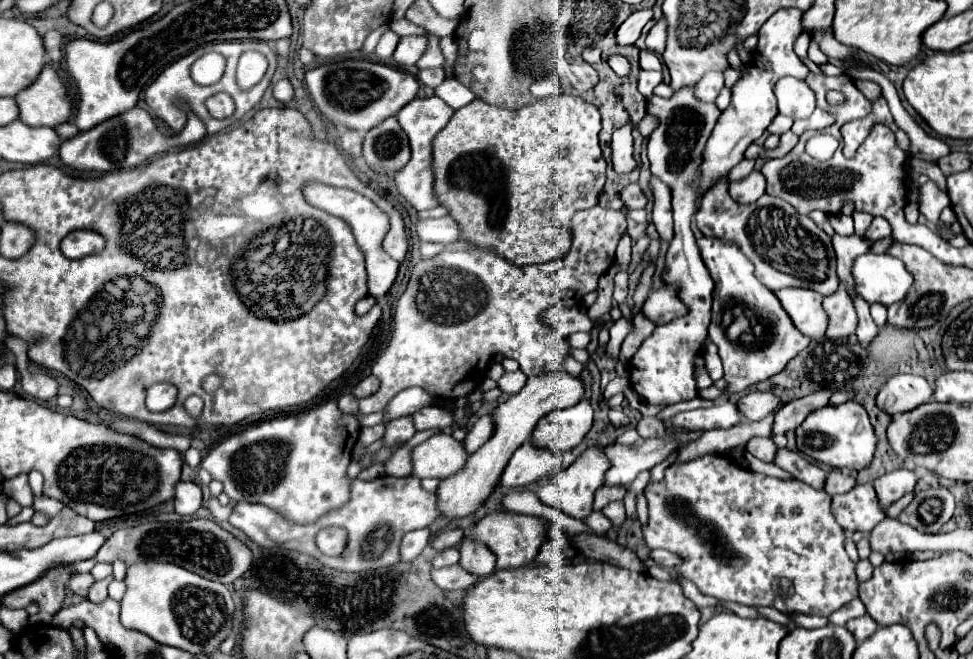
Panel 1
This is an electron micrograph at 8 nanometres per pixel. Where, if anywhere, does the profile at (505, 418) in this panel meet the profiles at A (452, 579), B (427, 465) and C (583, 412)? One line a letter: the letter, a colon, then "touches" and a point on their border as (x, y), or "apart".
A: apart
B: touches (458, 471)
C: touches (552, 411)

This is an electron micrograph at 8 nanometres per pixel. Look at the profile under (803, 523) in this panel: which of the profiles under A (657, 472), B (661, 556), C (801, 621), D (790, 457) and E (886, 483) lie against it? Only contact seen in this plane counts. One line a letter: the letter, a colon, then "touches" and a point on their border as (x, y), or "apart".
A: touches (663, 475)
B: touches (672, 552)
C: touches (808, 614)
D: touches (807, 483)
E: apart

